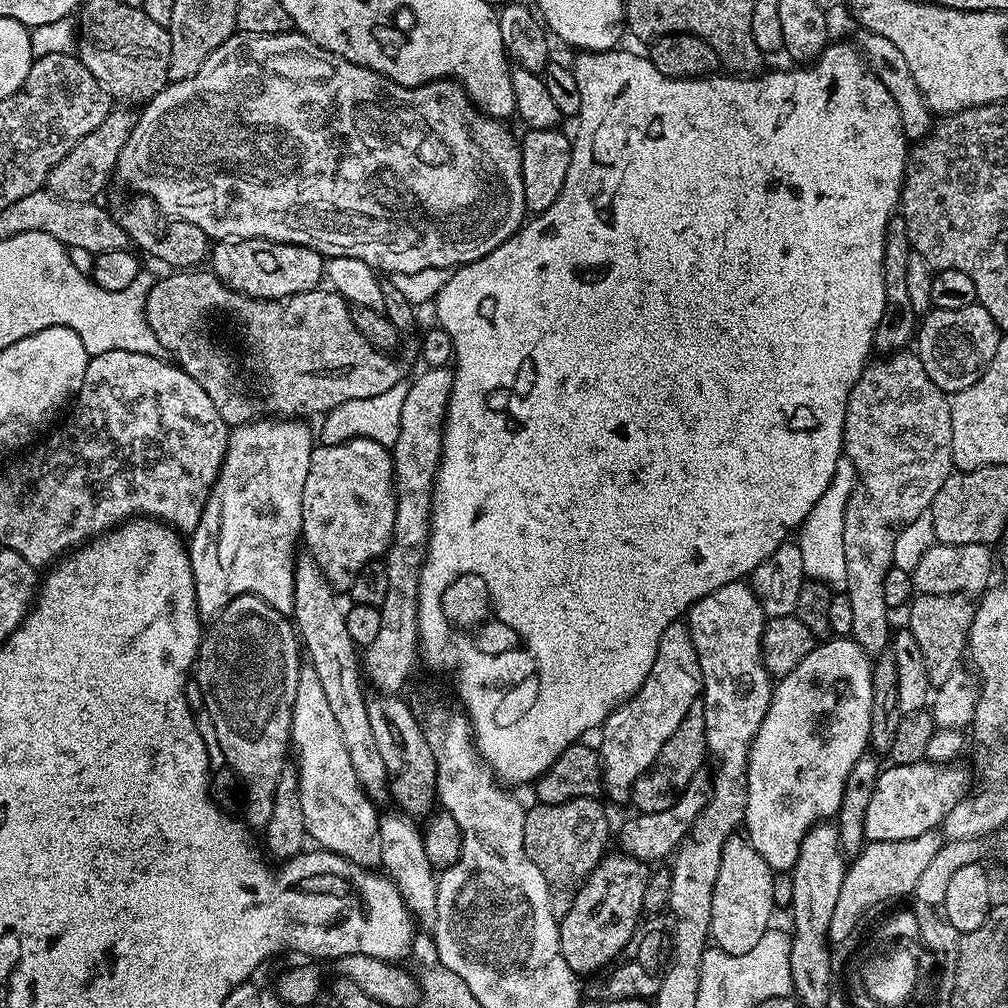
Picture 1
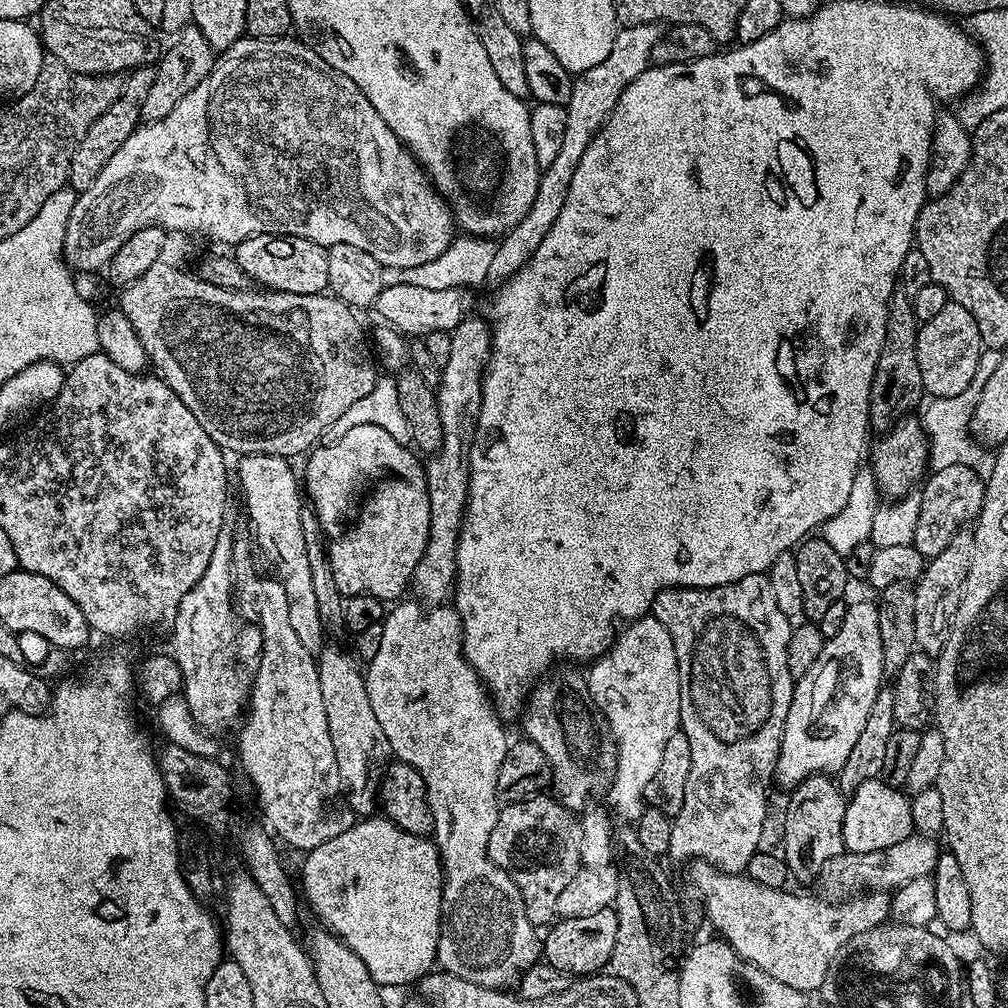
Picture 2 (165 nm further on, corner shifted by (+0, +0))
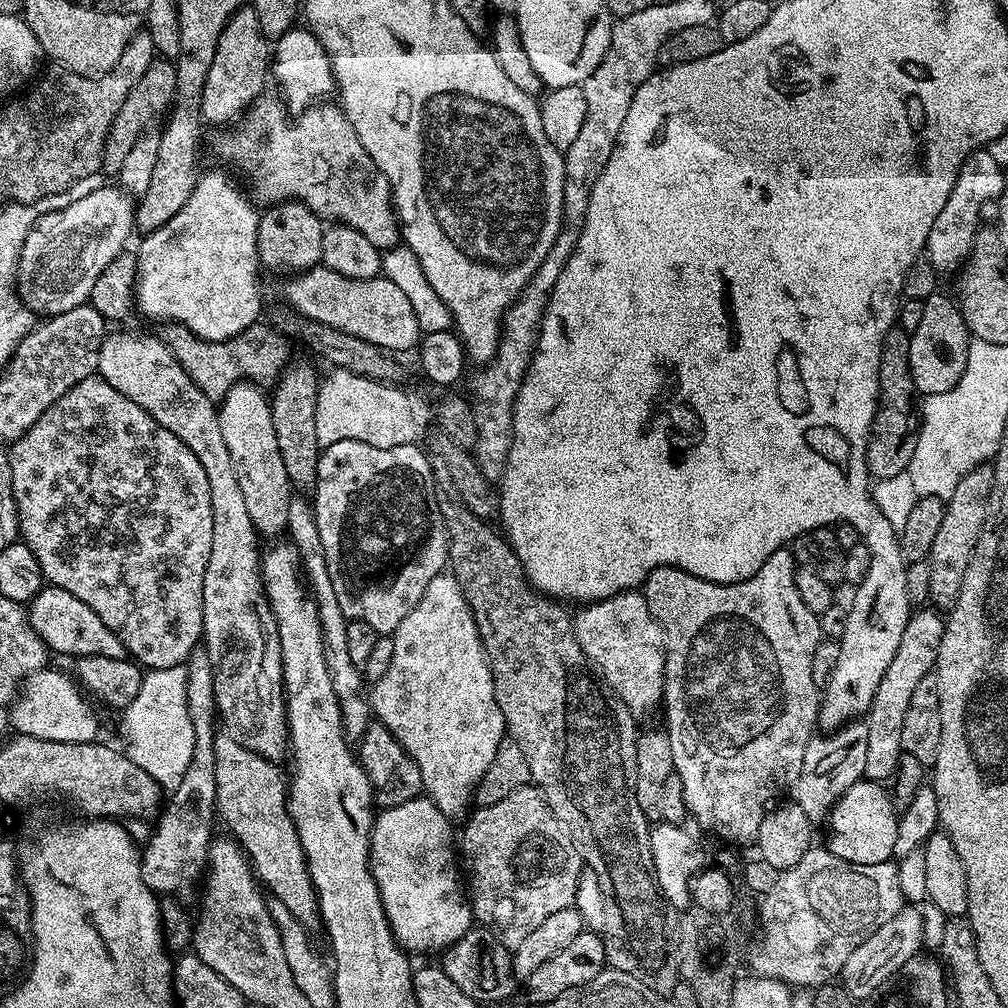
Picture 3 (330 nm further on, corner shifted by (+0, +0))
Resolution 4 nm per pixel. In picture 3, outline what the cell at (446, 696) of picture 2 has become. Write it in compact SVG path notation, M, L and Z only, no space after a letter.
M441 574L434 577L430 586L426 586L418 606L398 622L391 637L394 658L386 674L371 685L371 711L375 719L394 734L406 754L414 758L418 774L422 774L427 799L435 802L442 814L450 818L463 817L473 803L477 784L486 774L490 762L494 762L494 754L498 754L498 742L506 739L506 729L504 715L494 698L494 682L478 626L455 576Z

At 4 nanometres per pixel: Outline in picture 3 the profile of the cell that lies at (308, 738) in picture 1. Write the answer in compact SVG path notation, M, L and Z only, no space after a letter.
M109 331L104 337L98 354L98 375L106 382L110 382L110 386L114 386L114 390L118 390L118 394L126 394L126 398L130 398L130 402L138 402L138 406L142 406L142 410L150 413L159 424L166 426L166 430L170 430L170 434L174 434L182 442L186 442L186 446L190 446L190 450L194 450L194 458L198 458L198 462L202 462L202 470L206 470L206 479L210 481L210 502L214 510L214 542L210 545L210 562L206 562L206 578L202 582L202 626L204 627L202 651L208 655L208 661L214 674L216 710L219 719L222 721L222 728L224 724L223 731L230 738L234 738L234 742L242 742L242 746L246 746L246 750L254 750L267 760L279 761L279 756L283 752L285 755L289 751L288 715L284 709L284 671L282 670L280 639L276 633L276 619L272 617L272 608L268 604L268 597L264 595L264 582L260 579L262 554L260 550L256 550L258 533L256 527L250 522L250 513L246 511L246 502L242 495L242 489L238 487L238 474L234 474L234 462L230 462L230 450L226 450L226 442L222 442L220 414L217 405L210 398L206 398L206 394L202 394L202 390L198 390L198 386L190 378L190 374L186 374L186 370L182 370L178 358L164 345L163 339L157 337L155 340L152 336L139 336L136 332Z

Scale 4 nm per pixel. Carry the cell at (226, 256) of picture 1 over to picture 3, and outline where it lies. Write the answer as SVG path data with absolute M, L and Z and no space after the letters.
M286 200L282 204L273 204L260 212L258 222L258 254L260 263L265 269L283 274L305 272L308 268L315 268L322 258L322 234L326 224L319 216L315 216L304 204L296 200Z

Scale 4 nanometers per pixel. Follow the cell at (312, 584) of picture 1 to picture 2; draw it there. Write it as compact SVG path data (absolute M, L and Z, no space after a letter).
M241 455L239 460L240 488L244 491L244 504L248 507L248 516L252 519L252 528L256 531L256 540L260 543L261 550L276 563L275 575L286 590L290 626L308 652L319 653L326 644L326 629L318 614L310 561L306 558L306 538L302 538L302 518L305 513L300 509L302 484L298 479L298 472L282 456Z

